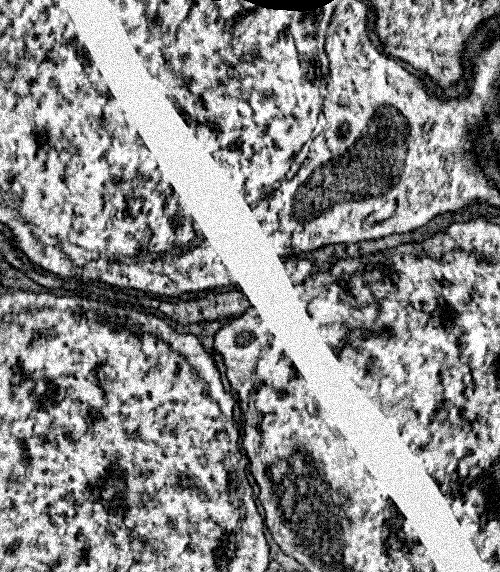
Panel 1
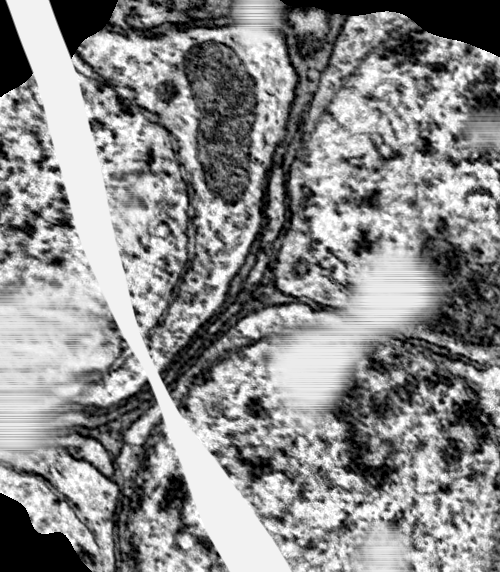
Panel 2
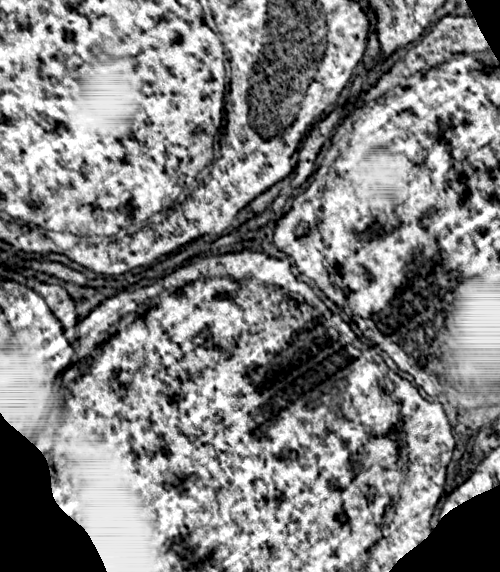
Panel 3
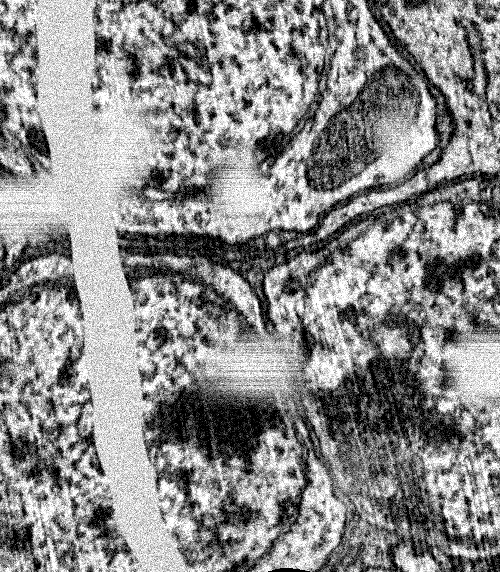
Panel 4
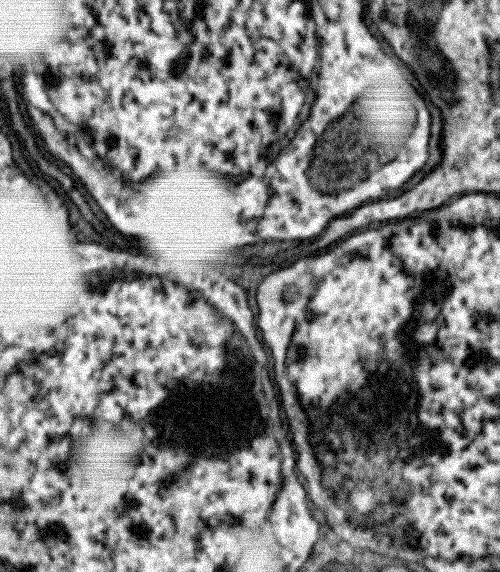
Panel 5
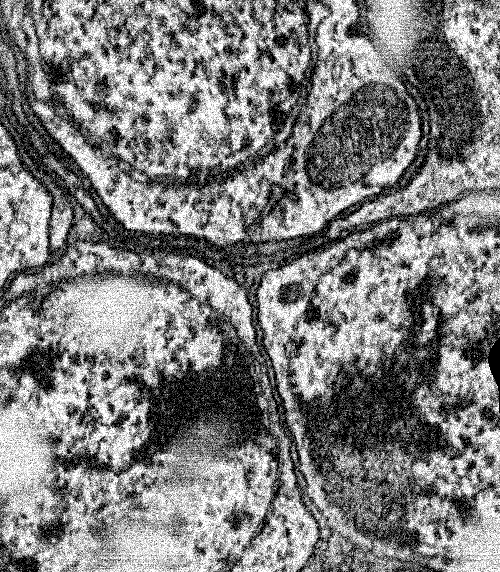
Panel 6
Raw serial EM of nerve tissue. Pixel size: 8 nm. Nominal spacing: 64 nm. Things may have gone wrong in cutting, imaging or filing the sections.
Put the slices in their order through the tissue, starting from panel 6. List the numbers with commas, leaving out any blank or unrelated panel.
6, 5, 4, 3, 2, 1

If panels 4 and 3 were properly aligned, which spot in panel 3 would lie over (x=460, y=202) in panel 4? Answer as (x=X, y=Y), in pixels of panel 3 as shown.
(x=406, y=75)

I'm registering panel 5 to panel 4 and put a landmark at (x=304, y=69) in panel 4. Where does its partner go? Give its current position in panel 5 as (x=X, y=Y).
(x=296, y=81)

